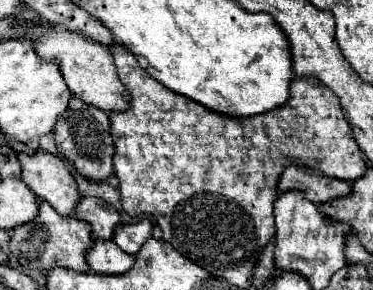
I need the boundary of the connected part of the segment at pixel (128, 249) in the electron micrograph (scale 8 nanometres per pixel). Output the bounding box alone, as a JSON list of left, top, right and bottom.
[113,219,153,255]

